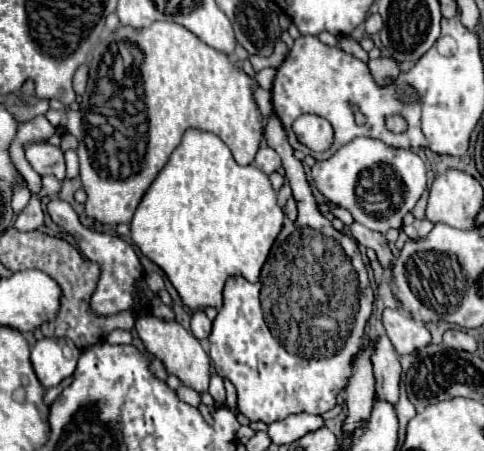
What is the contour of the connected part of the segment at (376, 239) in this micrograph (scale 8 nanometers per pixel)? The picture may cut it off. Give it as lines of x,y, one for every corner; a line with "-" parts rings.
354,222
354,224
350,226
350,232
352,232
352,236
356,238
358,244
362,244
362,246
366,246
366,248
372,248
372,250
378,254
378,262
382,264
384,270
392,266
392,252
390,252
390,248
388,248
388,244
386,244
384,234
374,232
374,230
368,230
366,226
362,226
362,224
358,224
358,222

